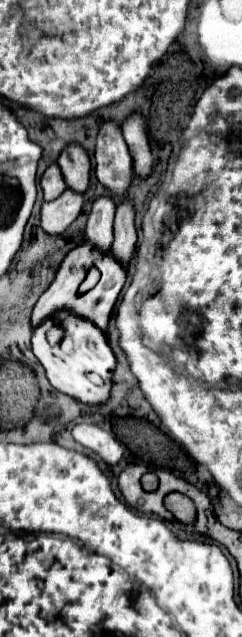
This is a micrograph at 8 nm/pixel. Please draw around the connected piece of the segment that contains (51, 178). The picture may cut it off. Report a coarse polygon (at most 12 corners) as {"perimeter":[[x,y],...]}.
{"perimeter":[[52,163],[42,175],[44,201],[52,201],[66,189],[60,169]]}

